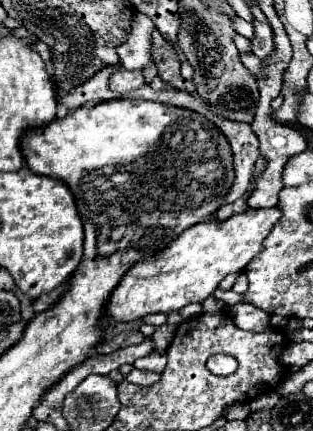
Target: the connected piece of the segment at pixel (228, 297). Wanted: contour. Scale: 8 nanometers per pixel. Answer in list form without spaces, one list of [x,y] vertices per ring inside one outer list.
[[[215,290],[215,298],[219,298],[219,300],[223,300],[227,306],[237,306],[237,304],[241,304],[243,302],[243,296],[241,294],[237,294],[237,292],[233,292],[233,290],[227,290],[227,292],[223,292],[223,290]]]

